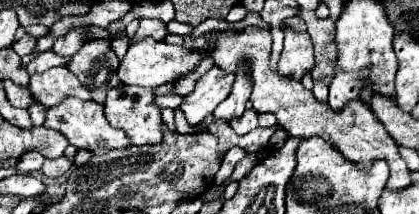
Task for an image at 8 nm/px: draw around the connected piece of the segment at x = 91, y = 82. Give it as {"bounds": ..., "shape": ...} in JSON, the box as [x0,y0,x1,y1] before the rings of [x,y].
{"bounds":[68,40,120,104],"shape":[[[94,40],[82,46],[78,54],[74,54],[74,62],[70,62],[68,70],[72,70],[82,86],[94,94],[98,104],[104,104],[106,92],[120,84],[116,74],[120,62],[110,46],[110,40]]]}

